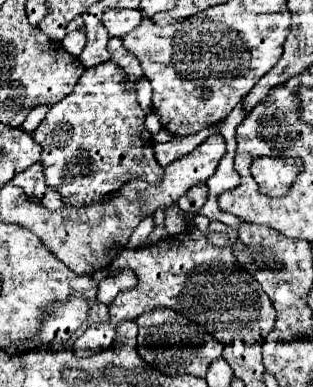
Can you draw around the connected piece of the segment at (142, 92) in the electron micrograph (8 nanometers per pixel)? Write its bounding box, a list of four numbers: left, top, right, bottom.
[137,77,153,113]

